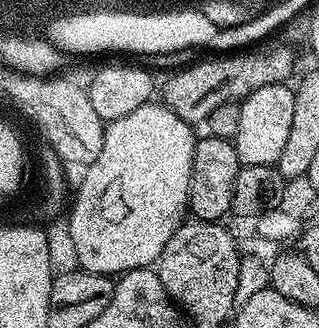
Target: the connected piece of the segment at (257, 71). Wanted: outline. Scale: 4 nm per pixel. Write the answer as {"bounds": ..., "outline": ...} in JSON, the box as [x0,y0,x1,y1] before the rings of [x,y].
{"bounds":[162,46,295,124],"outline":[[[279,46],[276,50],[267,50],[264,54],[253,52],[235,52],[230,56],[211,56],[208,62],[196,61],[176,69],[167,87],[163,90],[162,101],[181,120],[192,124],[206,123],[209,115],[221,104],[239,102],[247,98],[257,88],[265,88],[274,82],[286,83],[287,77],[295,70],[295,54],[287,46]]]}

